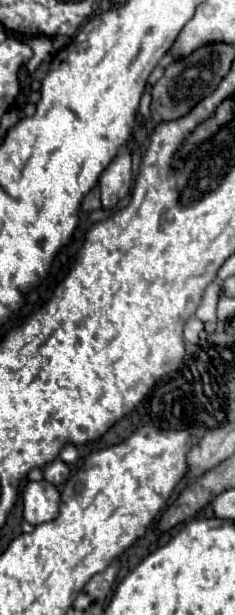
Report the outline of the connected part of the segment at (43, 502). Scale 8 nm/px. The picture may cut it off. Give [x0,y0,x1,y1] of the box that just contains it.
[22,480,60,526]

